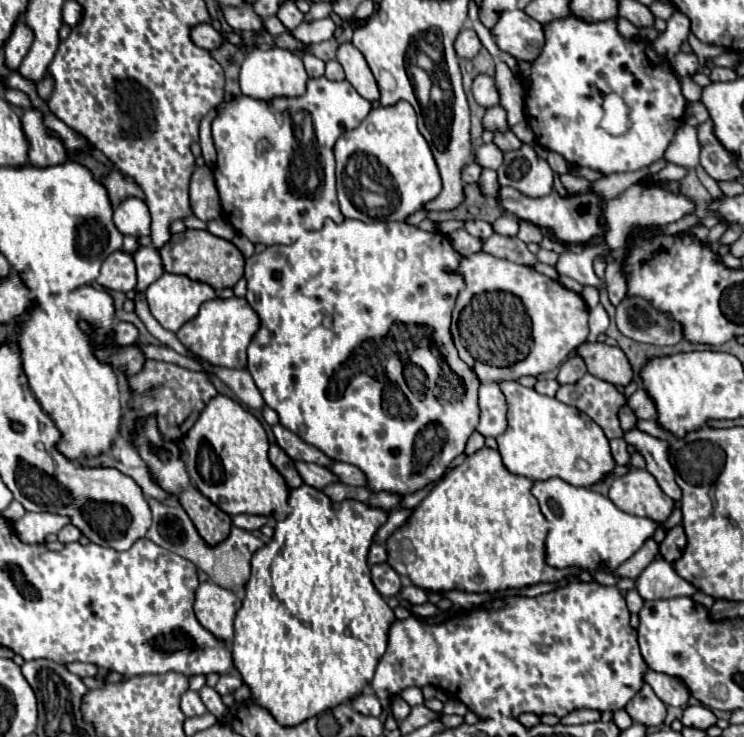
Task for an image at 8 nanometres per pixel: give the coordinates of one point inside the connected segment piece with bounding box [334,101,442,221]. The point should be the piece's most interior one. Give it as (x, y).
(389, 134)

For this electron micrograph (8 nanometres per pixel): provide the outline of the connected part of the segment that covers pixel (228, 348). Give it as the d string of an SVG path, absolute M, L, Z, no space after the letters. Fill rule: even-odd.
M232 297L232 299L206 301L200 307L198 317L188 321L176 335L192 353L214 365L230 369L246 369L246 347L254 333L256 333L256 313L252 311L252 307L248 307L246 299Z

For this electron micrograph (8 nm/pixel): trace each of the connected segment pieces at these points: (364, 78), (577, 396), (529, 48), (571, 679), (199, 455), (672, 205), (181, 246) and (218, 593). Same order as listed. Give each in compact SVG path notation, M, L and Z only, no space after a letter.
M340 43L336 51L336 59L342 65L346 79L352 83L352 87L368 101L378 101L378 85L372 77L372 71L364 59L364 55L352 45L352 43Z
M586 373L574 385L560 385L556 399L586 413L602 427L608 439L624 435L618 423L618 409L626 403L626 399L612 383Z
M516 9L516 11L502 11L502 13L498 15L496 25L490 29L490 35L492 35L494 43L498 45L498 49L510 53L510 55L516 57L516 59L528 61L528 59L536 59L536 55L540 55L540 47L544 45L544 33L540 31L540 27L542 27L542 25L540 25L538 21L530 19L530 17L528 17L524 11L520 11L520 9Z
M570 583L564 589L556 589L552 593L546 595L538 595L534 599L528 597L504 597L502 599L504 607L502 609L486 609L486 607L474 607L468 613L462 613L460 617L448 619L446 623L426 623L422 621L418 615L410 615L408 619L396 619L388 631L388 647L386 653L382 655L374 679L370 681L372 691L376 693L376 697L380 701L386 701L392 695L402 693L408 687L424 687L424 685L432 685L436 689L448 691L452 697L462 695L462 703L468 705L470 711L474 711L480 719L488 719L494 715L502 715L502 717L518 717L520 713L536 713L536 715L544 715L544 713L554 713L558 717L568 715L574 709L598 709L598 711L616 711L626 707L626 703L636 695L636 691L640 691L642 687L642 675L648 667L644 667L644 659L640 655L638 649L638 641L636 641L636 633L630 627L630 615L626 609L626 601L620 595L620 591L616 587L602 587L598 583Z
M226 395L212 397L198 421L182 439L186 449L186 471L198 491L228 515L250 513L284 519L292 511L286 503L288 487L268 461L268 437L262 423L240 403Z
M636 183L632 187L628 187L626 191L622 191L618 197L604 201L604 217L606 217L606 251L600 255L606 265L608 263L618 263L612 257L612 251L618 251L626 245L626 237L630 235L630 231L634 227L646 227L646 225L668 225L674 223L686 215L690 215L690 211L694 211L694 201L690 197L684 195L672 195L664 189L658 187L644 187L642 183Z
M188 229L184 233L172 235L172 239L164 245L164 251L160 251L160 257L168 273L188 275L190 279L208 283L214 289L234 287L244 277L244 255L238 251L238 247L226 239L214 237L208 231Z
M204 581L196 589L194 613L198 621L228 645L234 637L234 617L240 605L240 599L230 589L222 589L212 581Z

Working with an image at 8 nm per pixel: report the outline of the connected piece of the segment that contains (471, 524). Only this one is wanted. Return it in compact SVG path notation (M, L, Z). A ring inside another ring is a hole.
M480 449L468 455L466 461L452 471L422 499L402 527L398 527L388 543L388 563L416 587L426 591L472 591L494 593L504 589L520 589L536 583L556 583L578 571L560 571L548 567L544 561L544 539L548 534L548 521L544 519L539 504L530 493L532 481L528 477L512 475L496 449ZM406 539L416 551L416 559L406 565Z

